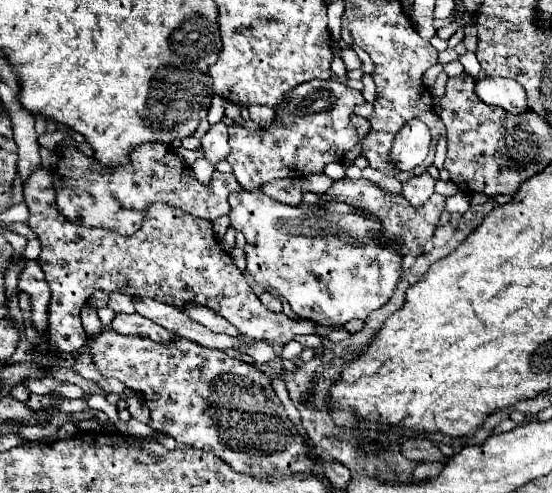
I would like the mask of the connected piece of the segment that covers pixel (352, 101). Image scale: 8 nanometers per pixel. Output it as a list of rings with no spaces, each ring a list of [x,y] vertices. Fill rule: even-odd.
[[[310,80],[286,94],[286,100],[276,108],[278,120],[266,128],[264,136],[232,124],[228,128],[230,154],[226,160],[234,168],[236,180],[244,190],[258,190],[266,182],[322,174],[328,162],[342,162],[344,154],[360,140],[350,124],[350,116],[354,106],[362,102],[364,98],[358,90],[338,80]]]

